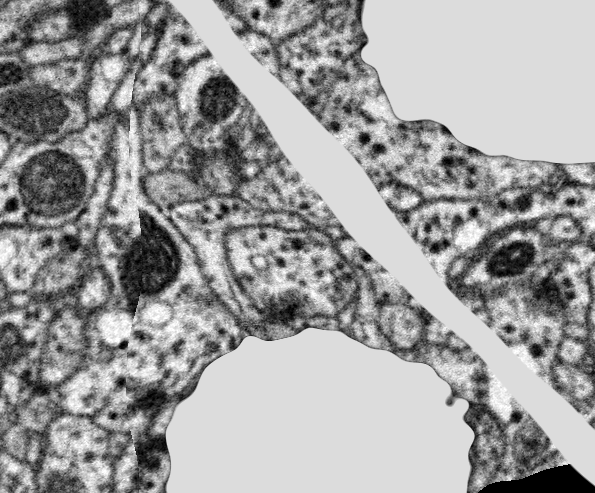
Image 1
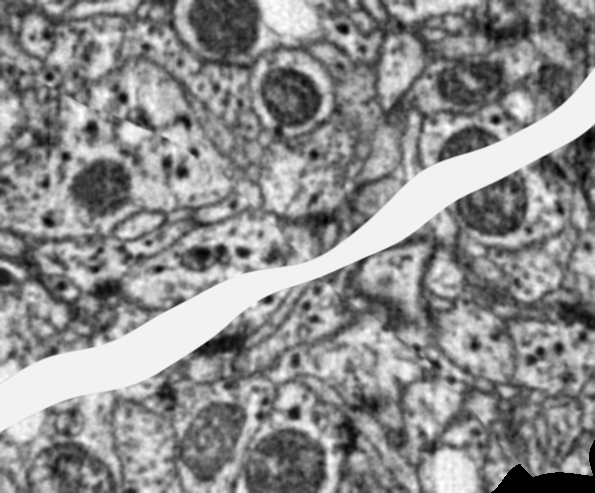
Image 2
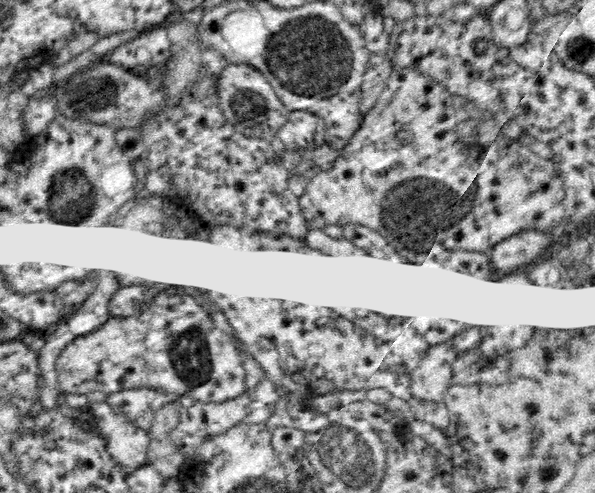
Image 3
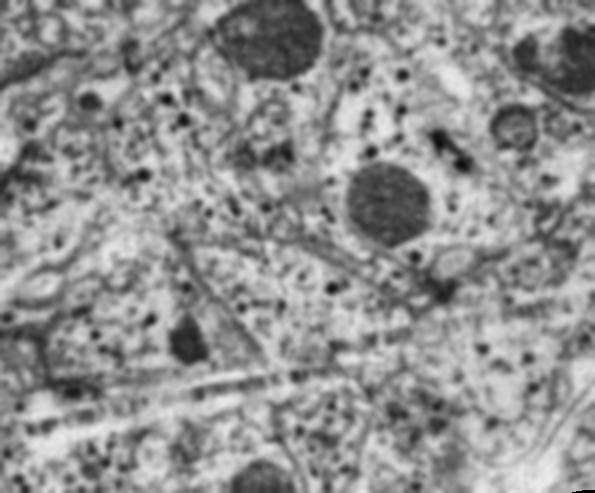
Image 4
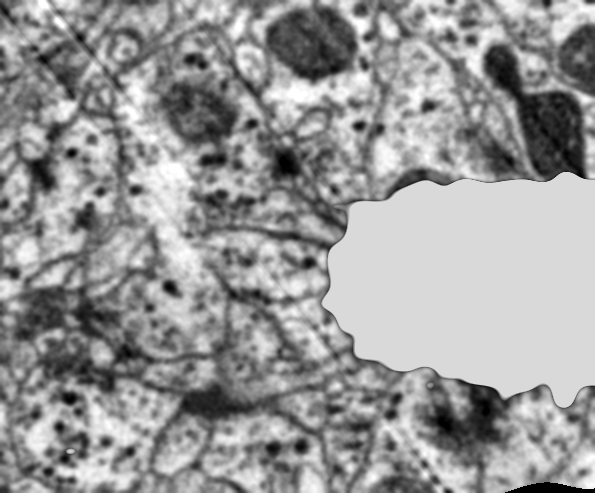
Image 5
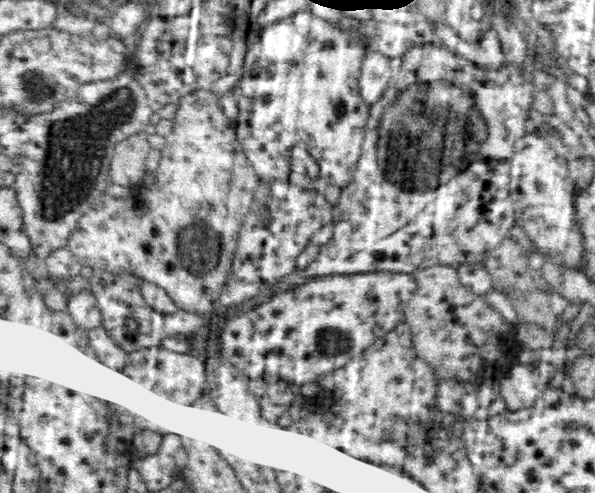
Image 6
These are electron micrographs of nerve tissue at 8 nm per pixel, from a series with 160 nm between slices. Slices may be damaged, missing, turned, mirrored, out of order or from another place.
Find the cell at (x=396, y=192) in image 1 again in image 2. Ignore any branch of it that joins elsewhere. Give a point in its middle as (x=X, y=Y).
(x=141, y=223)

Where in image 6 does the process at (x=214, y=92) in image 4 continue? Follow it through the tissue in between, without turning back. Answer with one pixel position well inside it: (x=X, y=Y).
(x=374, y=80)

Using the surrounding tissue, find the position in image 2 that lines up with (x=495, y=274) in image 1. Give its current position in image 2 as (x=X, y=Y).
(x=18, y=290)

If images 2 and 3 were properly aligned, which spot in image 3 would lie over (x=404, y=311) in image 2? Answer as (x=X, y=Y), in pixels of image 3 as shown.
(x=159, y=343)

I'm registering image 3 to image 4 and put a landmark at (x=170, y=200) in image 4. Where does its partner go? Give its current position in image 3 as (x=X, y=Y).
(x=181, y=176)

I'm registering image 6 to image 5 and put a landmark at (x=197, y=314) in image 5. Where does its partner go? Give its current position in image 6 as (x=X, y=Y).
(x=429, y=343)

